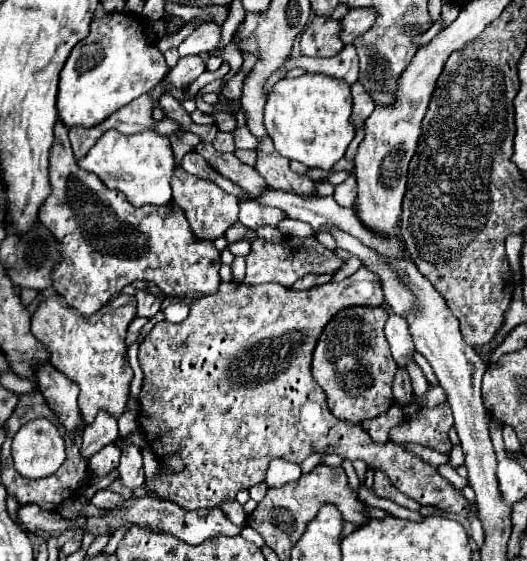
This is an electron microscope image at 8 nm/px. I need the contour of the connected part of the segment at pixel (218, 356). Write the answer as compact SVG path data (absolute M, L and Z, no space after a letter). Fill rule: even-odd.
M361 266L341 282L329 282L303 292L289 290L281 284L247 286L243 282L223 282L213 296L193 300L191 312L183 322L155 324L139 344L139 364L145 378L137 420L161 468L165 466L159 480L145 484L149 494L177 502L185 510L215 508L223 500L233 500L239 490L263 482L269 460L275 456L301 464L311 452L335 452L347 460L363 460L375 472L385 472L399 492L419 504L469 516L469 502L451 482L441 478L431 464L391 440L377 444L361 426L337 420L327 408L323 388L313 380L311 354L323 326L347 306L381 304L381 280L377 280L369 268Z

